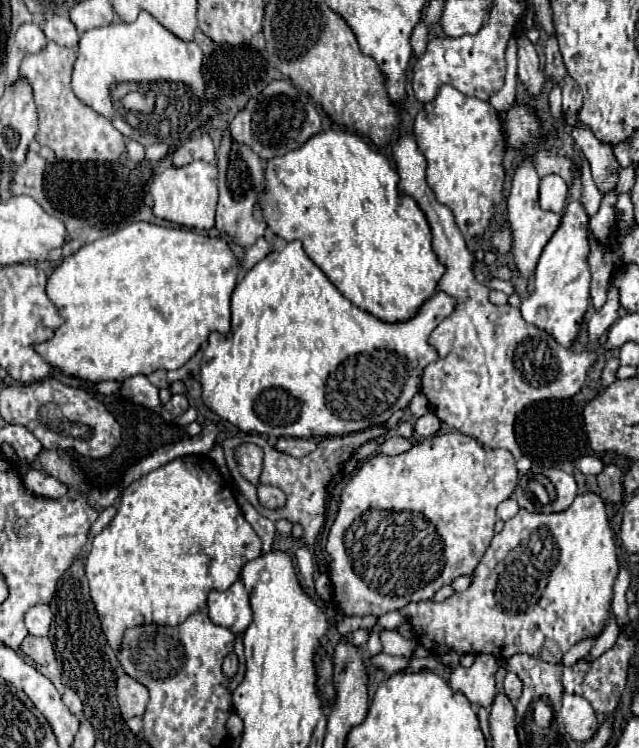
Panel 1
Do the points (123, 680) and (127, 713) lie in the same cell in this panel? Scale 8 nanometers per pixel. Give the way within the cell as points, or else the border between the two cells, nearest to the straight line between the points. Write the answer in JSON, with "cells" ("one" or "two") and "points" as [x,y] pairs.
{"cells":"one","points":[[128,697]]}

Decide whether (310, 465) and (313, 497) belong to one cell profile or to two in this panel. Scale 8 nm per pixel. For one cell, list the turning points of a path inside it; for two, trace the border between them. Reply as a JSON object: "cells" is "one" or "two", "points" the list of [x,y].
{"cells":"one","points":[[312,470],[315,483],[320,493]]}

